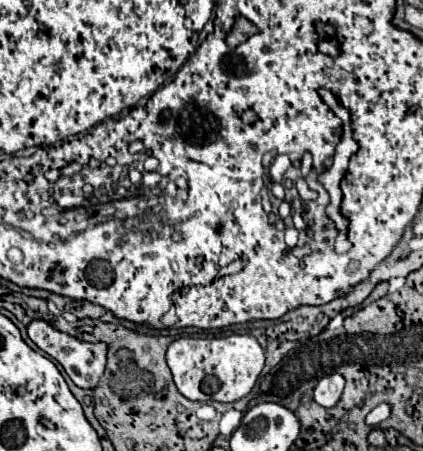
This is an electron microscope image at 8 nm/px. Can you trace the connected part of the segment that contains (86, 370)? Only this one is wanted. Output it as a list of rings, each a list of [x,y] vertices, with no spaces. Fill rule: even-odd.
[[[31,321],[29,327],[29,339],[41,349],[45,351],[49,357],[51,355],[59,355],[59,363],[65,369],[65,373],[71,377],[71,381],[81,387],[81,389],[95,389],[103,371],[105,371],[105,361],[107,361],[107,345],[105,343],[87,343],[87,341],[79,341],[67,333],[57,331],[55,327],[51,327],[47,321]]]

